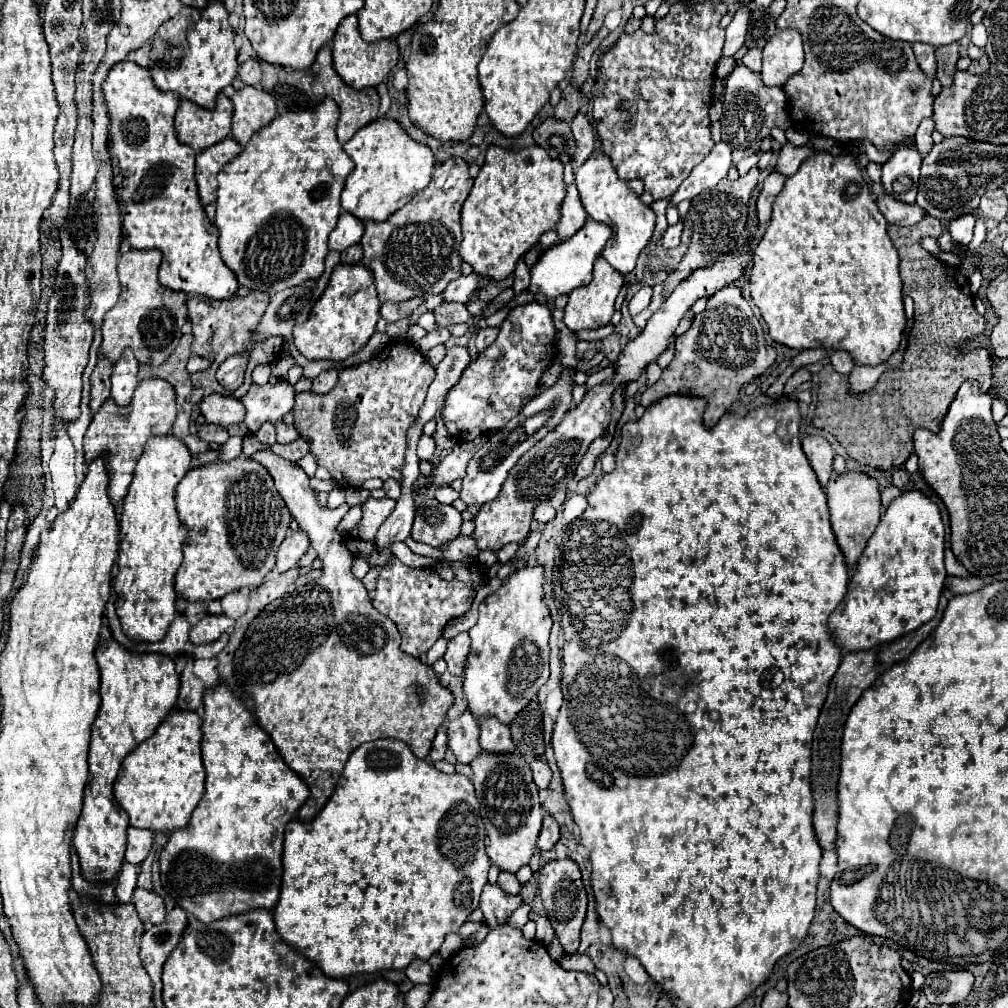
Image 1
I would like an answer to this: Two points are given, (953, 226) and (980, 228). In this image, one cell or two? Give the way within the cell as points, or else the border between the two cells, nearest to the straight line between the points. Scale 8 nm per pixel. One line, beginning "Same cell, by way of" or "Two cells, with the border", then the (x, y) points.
Two cells, with the border (967, 248), (970, 245), (970, 242), (972, 241), (973, 231), (978, 216)

